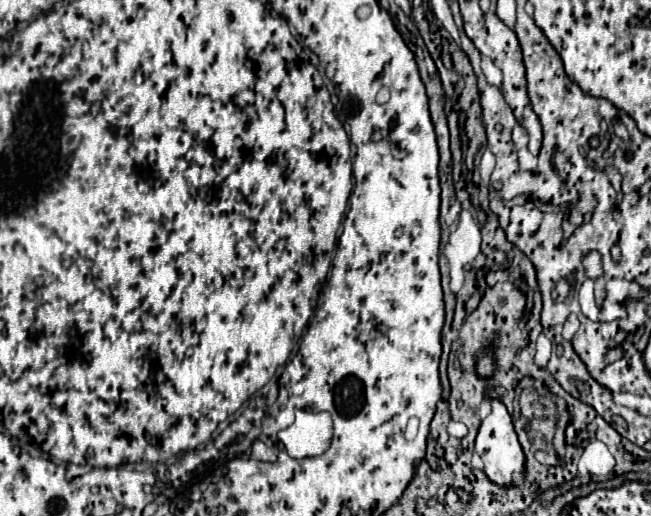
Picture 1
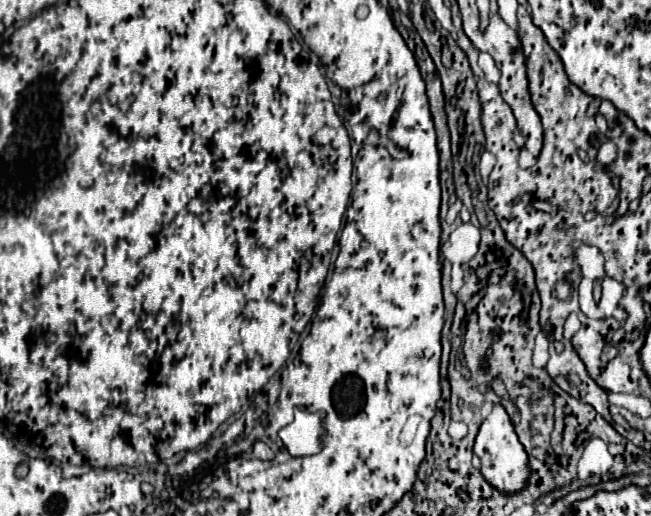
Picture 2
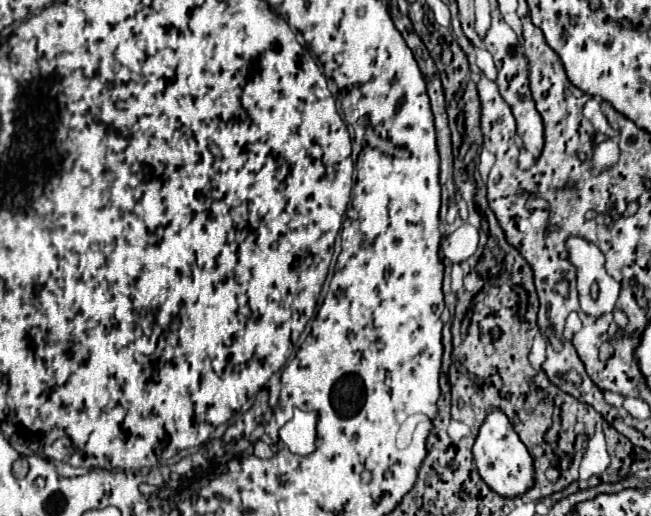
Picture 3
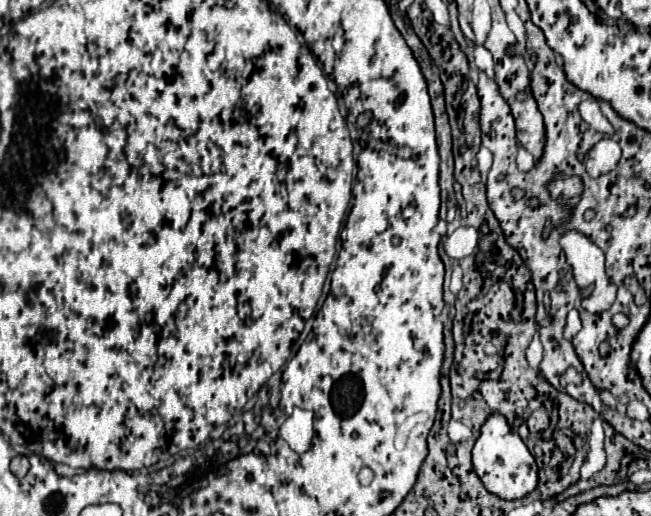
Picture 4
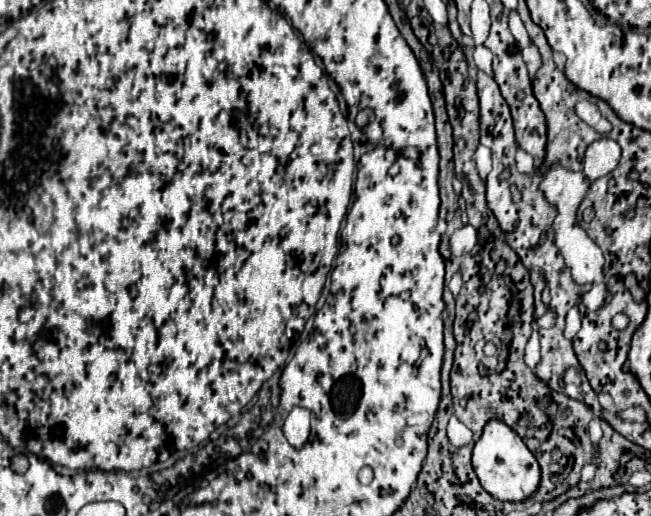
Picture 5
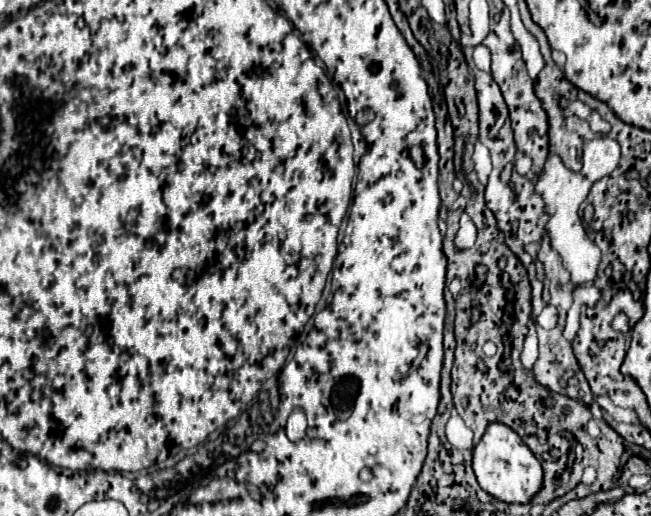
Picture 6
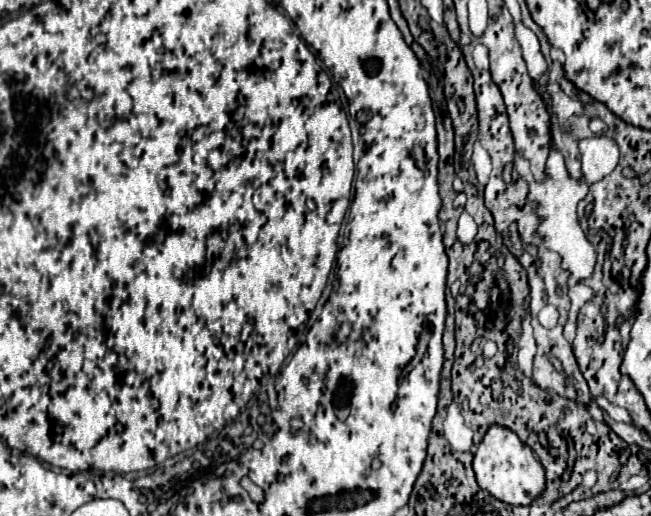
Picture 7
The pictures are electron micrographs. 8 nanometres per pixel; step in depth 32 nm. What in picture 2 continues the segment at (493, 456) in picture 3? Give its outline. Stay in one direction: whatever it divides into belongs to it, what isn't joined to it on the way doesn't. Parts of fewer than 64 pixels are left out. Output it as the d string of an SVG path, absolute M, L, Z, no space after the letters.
M496 404L494 410L490 412L490 416L482 422L480 432L476 436L476 444L474 444L474 454L480 458L480 472L492 488L496 488L504 494L516 494L526 488L528 476L530 476L530 460L514 432L514 426L512 426L506 410L500 404Z

